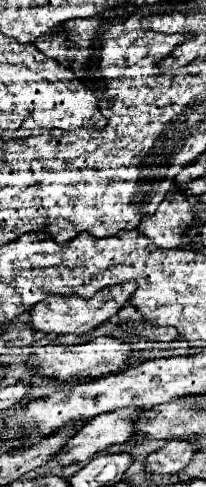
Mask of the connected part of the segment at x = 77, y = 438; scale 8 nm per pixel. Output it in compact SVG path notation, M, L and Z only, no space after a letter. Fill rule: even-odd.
M115 410L113 414L101 414L85 422L55 454L55 462L59 466L87 462L93 454L113 444L127 442L129 434L133 434L133 418L141 412L143 410Z

